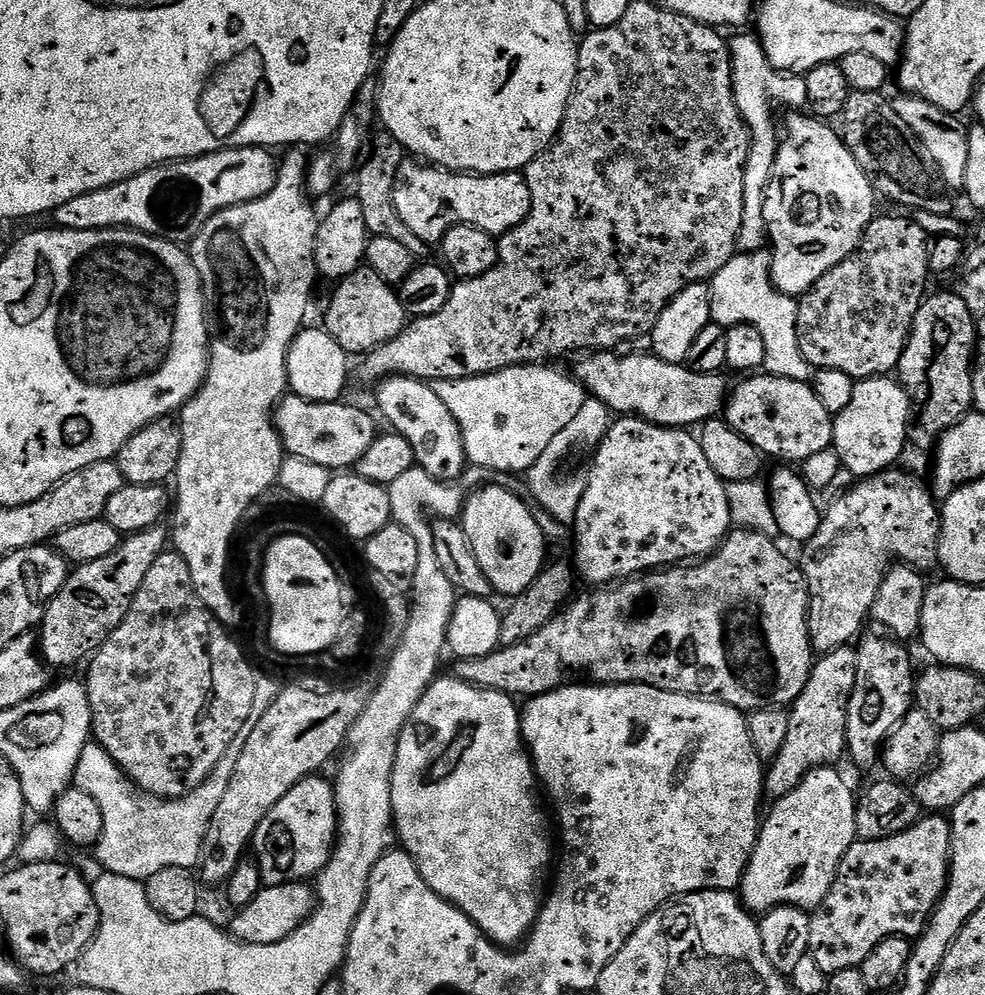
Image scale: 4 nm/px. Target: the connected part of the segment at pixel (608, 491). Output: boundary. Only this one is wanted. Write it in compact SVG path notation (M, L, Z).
M624 414L611 421L608 432L595 445L594 450L596 450L596 457L592 460L592 469L589 470L588 474L586 473L585 492L578 504L574 521L574 540L576 536L574 568L579 579L581 576L582 579L589 580L587 582L589 585L599 586L619 582L626 576L635 576L657 568L676 566L689 558L706 558L719 548L721 540L728 535L733 527L734 523L731 518L730 504L727 502L725 481L720 479L714 470L714 466L710 466L710 462L706 462L706 454L702 454L699 439L691 431L683 428L663 428L660 424L651 424L649 420L642 420L638 416Z

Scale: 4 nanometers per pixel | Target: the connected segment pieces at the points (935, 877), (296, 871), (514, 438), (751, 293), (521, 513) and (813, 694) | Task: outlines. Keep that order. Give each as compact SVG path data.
M940 814L925 815L916 821L913 828L907 828L897 836L885 840L861 840L853 844L838 866L826 898L811 913L808 951L825 976L838 974L838 970L859 968L861 962L874 950L874 946L878 946L886 938L919 936L948 888L951 862L952 826Z
M323 775L308 776L258 826L251 847L256 848L254 859L260 865L265 885L298 884L319 877L324 871L338 839L336 793L333 785L323 780Z
M539 363L504 368L501 372L473 374L465 380L437 380L434 387L438 398L446 402L446 410L454 414L464 439L464 454L469 465L488 467L492 471L527 473L534 466L554 436L576 414L578 400L572 396L556 396L556 372L552 366Z
M746 33L733 35L736 37L729 39L735 104L739 106L739 113L743 115L751 134L750 154L747 155L746 170L743 172L742 226L736 239L740 253L733 256L711 281L712 320L727 328L736 324L753 325L766 345L763 371L769 376L806 382L811 379L812 367L802 358L798 348L798 302L774 288L771 255L767 251L756 252L763 247L765 249L769 241L764 198L780 137L770 108L774 105L784 106L788 108L786 110L803 109L807 103L806 84L803 75L784 73L775 68L759 39Z
M496 484L477 488L464 502L464 533L466 538L470 538L478 566L482 566L493 589L507 598L515 598L527 590L546 563L545 536L535 522L533 509L526 505L523 499L516 497L509 489L500 488Z
M855 647L835 648L823 653L813 663L812 673L806 682L806 690L802 690L802 694L798 694L798 698L790 705L788 712L790 730L786 734L786 743L783 744L782 750L778 750L778 754L767 765L764 773L764 796L767 799L770 798L769 801L775 802L786 798L786 794L798 790L800 783L814 770L839 765L839 760L845 759L848 747L848 731L846 730L848 707L850 698L854 694L854 682L857 678L858 658Z

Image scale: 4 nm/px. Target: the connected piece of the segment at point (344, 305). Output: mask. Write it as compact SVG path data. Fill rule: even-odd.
M367 266L357 268L333 288L336 289L332 292L332 301L328 304L322 327L330 334L330 338L334 338L334 342L338 342L338 346L342 346L344 352L373 352L398 335L410 319L400 301L399 291L393 285L382 282L382 278L378 278L378 274L374 274L374 270Z

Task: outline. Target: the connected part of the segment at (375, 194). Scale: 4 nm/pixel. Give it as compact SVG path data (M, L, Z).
M380 130L376 137L371 137L370 147L366 155L359 161L356 176L356 192L354 198L362 206L362 218L366 218L366 226L372 236L381 236L382 238L395 238L401 246L406 246L410 254L414 257L423 257L426 242L398 218L398 210L394 210L394 182L400 169L400 164L406 159L404 147L393 138L390 133Z

